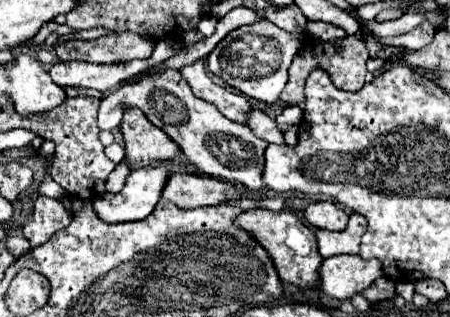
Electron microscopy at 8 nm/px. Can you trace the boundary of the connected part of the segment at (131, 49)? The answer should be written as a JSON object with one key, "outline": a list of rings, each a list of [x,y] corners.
{"outline":[[[126,31],[120,35],[106,35],[94,41],[68,41],[56,47],[60,61],[88,61],[88,63],[118,63],[130,59],[146,59],[152,55],[156,43]]]}

